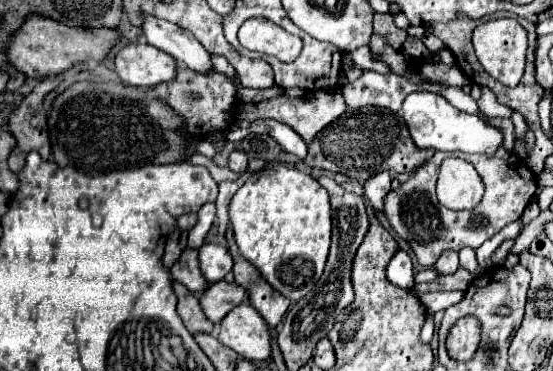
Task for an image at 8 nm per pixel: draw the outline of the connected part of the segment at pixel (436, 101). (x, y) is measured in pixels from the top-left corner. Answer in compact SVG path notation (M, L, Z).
M413 92L403 102L403 118L409 128L409 134L417 148L433 148L443 152L469 152L469 154L495 154L495 150L503 144L501 130L485 124L475 114L465 114L455 110L443 96L433 92Z

